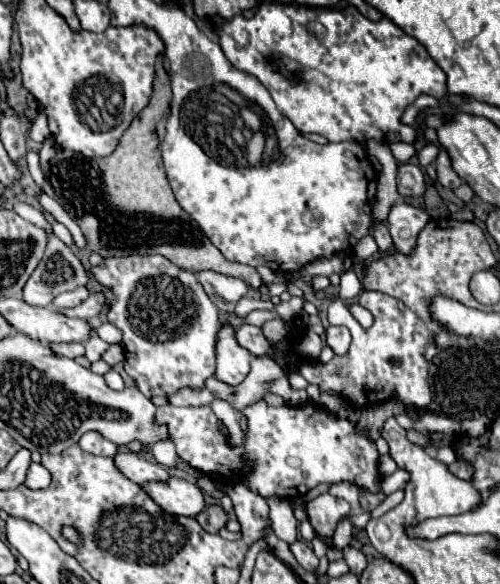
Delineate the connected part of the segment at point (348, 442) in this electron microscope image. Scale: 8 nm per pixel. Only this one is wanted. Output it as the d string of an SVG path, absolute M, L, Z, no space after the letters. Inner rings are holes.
M264 400L246 406L242 416L246 418L242 446L230 444L228 428L218 422L210 406L164 404L156 408L154 422L168 428L178 456L192 468L222 484L244 482L262 498L276 496L294 500L322 482L350 482L360 488L360 504L364 510L374 510L384 500L378 480L376 446L368 436L358 434L352 422L338 420L334 414L314 404L272 408ZM242 464L250 466L246 474L242 474Z

